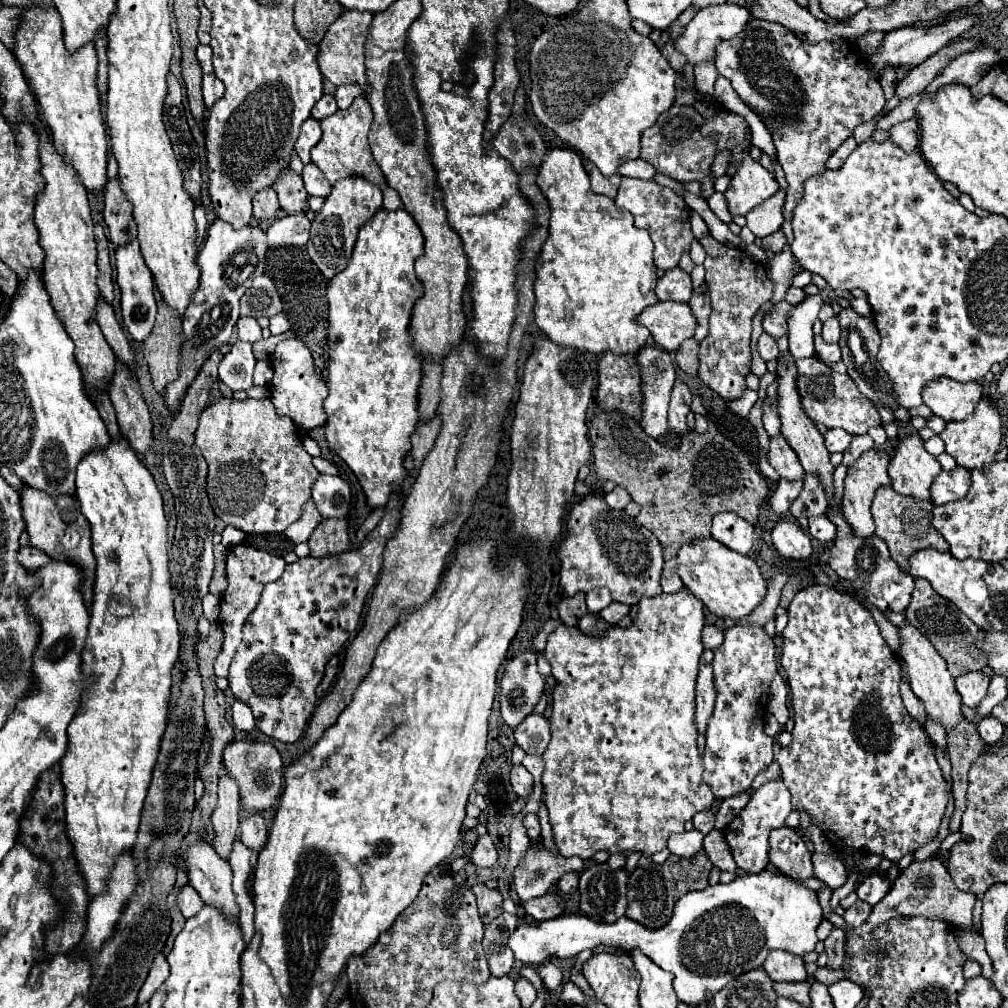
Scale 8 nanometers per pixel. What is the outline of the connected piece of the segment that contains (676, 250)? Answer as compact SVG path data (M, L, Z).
M623 177L619 193L615 197L615 203L617 203L617 207L627 209L633 215L635 227L649 231L651 241L655 245L655 249L653 249L655 267L661 269L661 271L669 271L669 269L677 267L677 263L681 259L681 253L689 251L689 247L695 239L695 235L691 231L691 225L689 225L691 209L685 205L683 197L679 197L675 191L671 191L667 187L661 187L653 181Z

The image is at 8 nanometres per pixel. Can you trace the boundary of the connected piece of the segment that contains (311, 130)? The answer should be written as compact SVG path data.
M307 119L307 121L301 125L299 139L295 141L295 153L299 155L299 159L301 159L303 163L309 163L309 161L311 161L309 151L319 143L319 139L321 139L321 127L319 127L319 121Z

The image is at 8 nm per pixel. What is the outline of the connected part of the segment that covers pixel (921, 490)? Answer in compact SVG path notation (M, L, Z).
M907 435L901 439L889 465L891 487L897 493L929 501L929 487L939 473L941 465L925 451L919 435Z

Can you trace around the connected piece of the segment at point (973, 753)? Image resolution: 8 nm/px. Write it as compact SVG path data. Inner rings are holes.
M967 719L957 725L959 729L953 729L953 733L947 735L947 747L949 747L949 759L951 759L951 777L953 777L953 797L955 797L955 811L949 821L949 831L959 831L961 815L965 811L965 793L967 793L967 773L971 763L979 757L985 743L981 741L975 723L969 723Z

